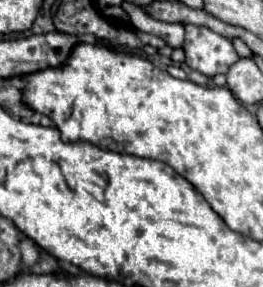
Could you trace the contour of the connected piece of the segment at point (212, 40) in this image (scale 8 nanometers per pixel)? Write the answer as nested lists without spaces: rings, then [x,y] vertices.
[[[185,24],[185,30],[185,64],[193,70],[213,78],[215,74],[227,74],[229,66],[241,58],[229,38],[195,24]]]

